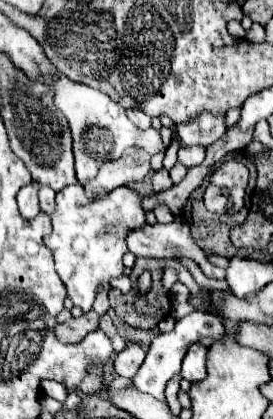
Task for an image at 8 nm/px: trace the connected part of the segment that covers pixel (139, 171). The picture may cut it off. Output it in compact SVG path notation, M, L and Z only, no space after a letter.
M139 147L127 149L117 161L105 161L95 179L83 185L89 197L101 197L125 183L139 183L149 173L151 155Z

